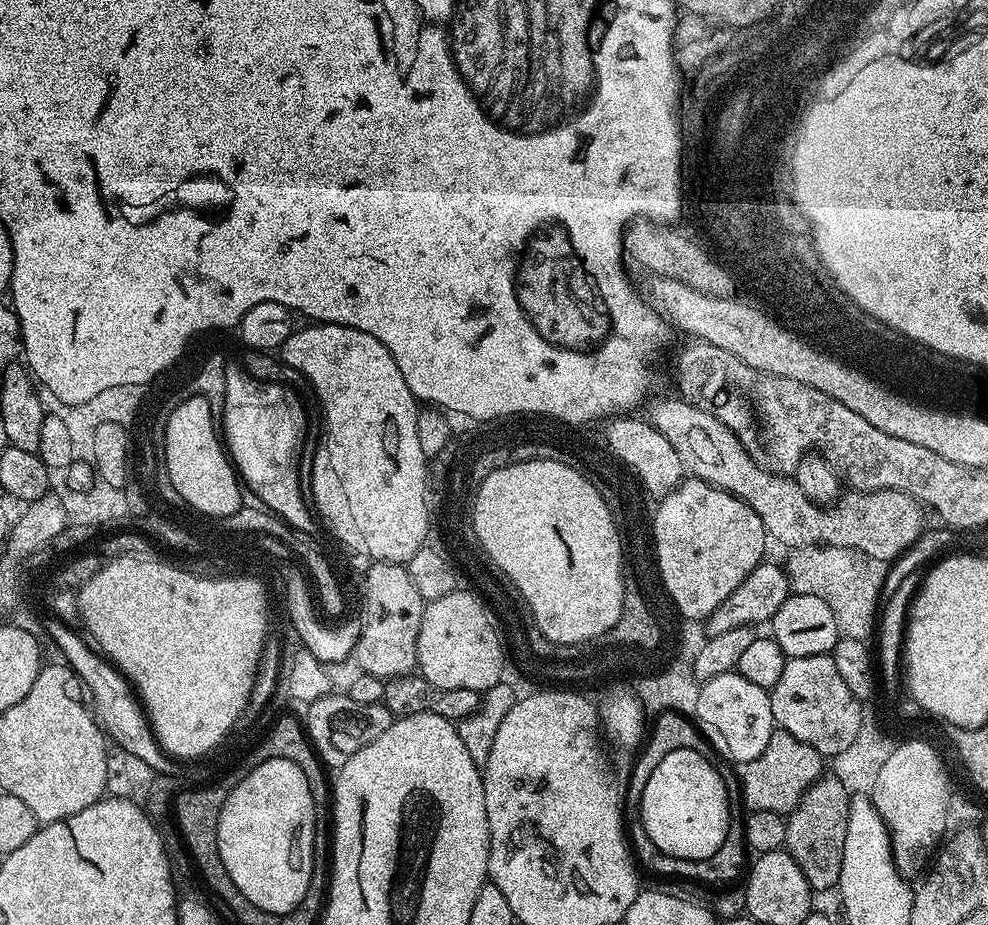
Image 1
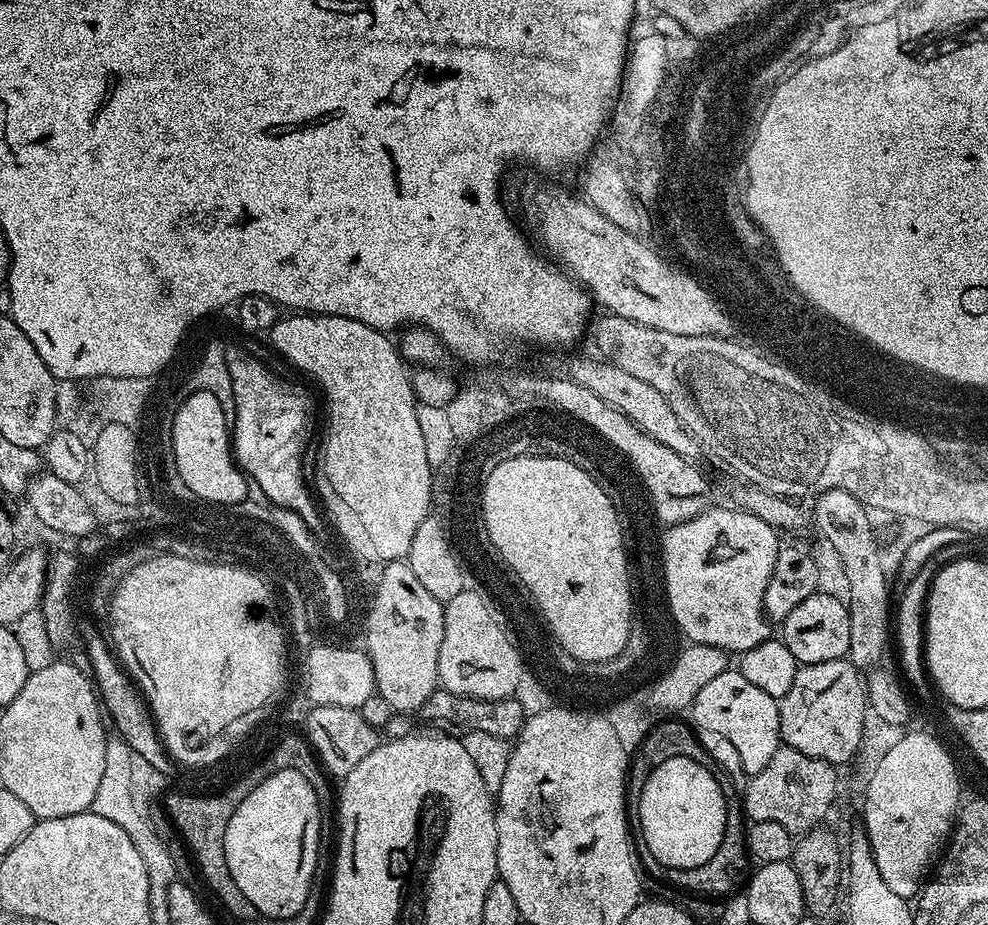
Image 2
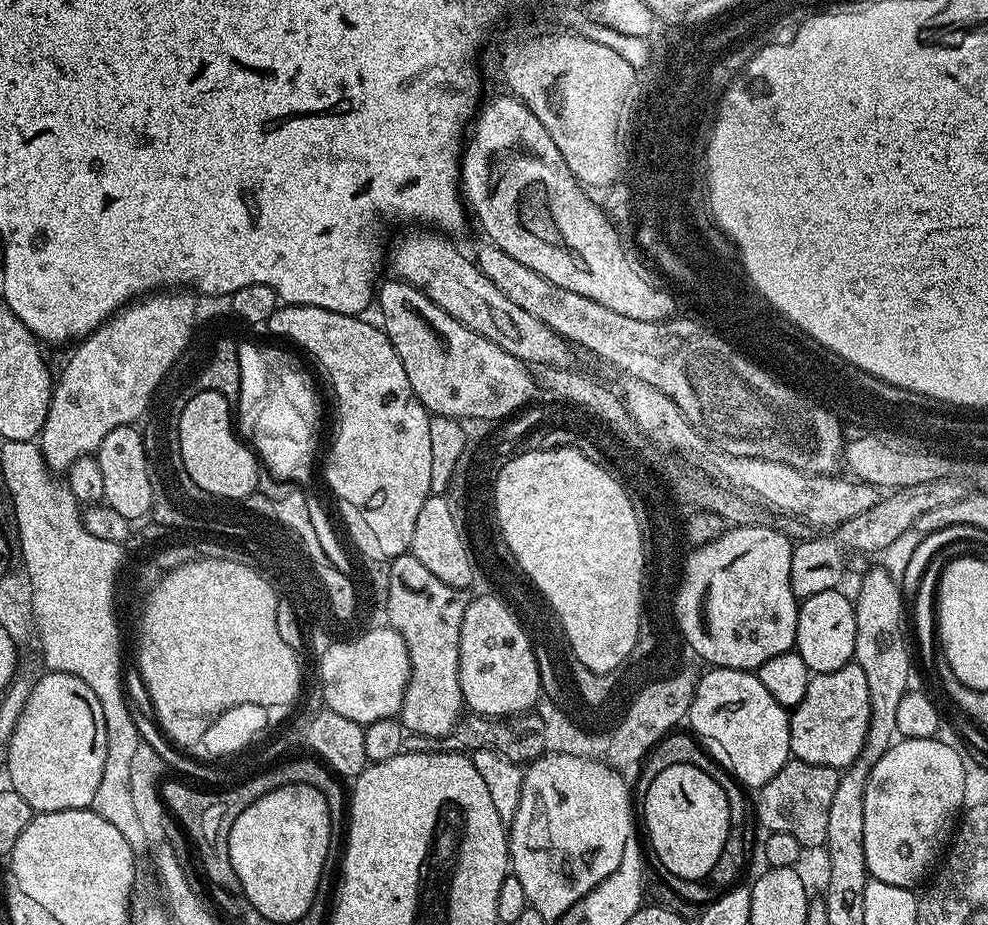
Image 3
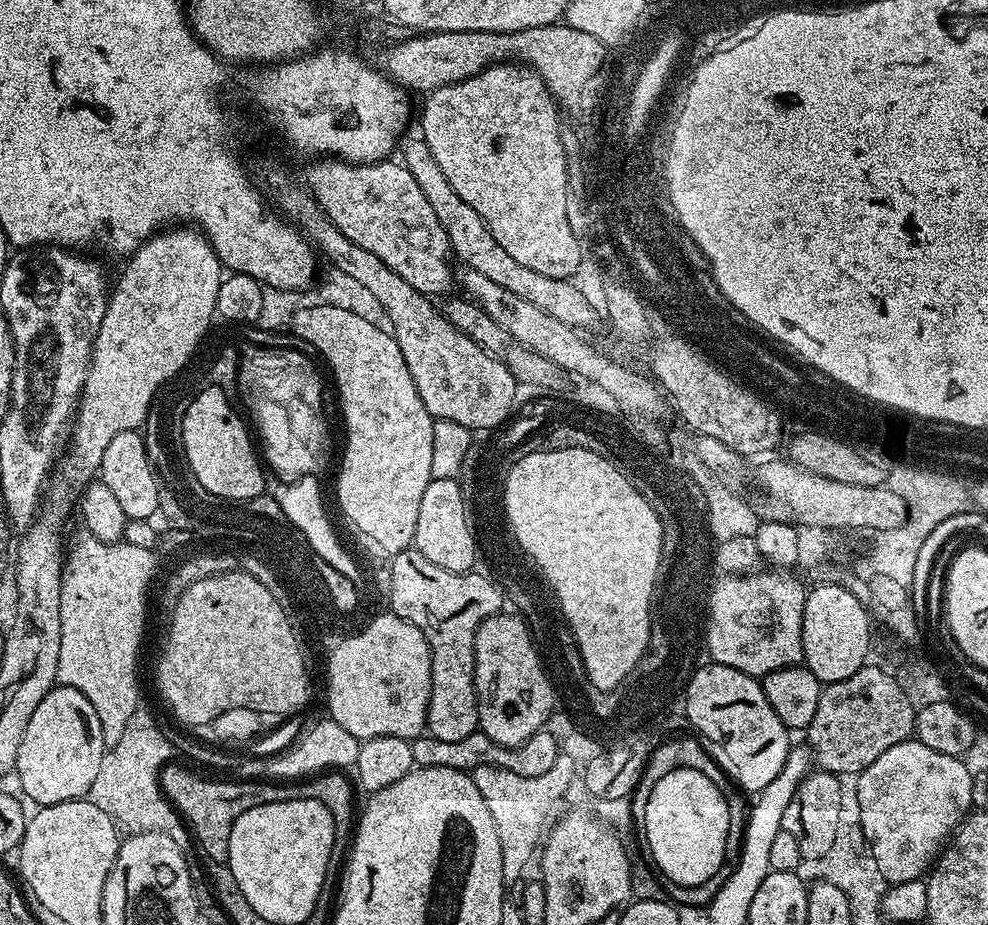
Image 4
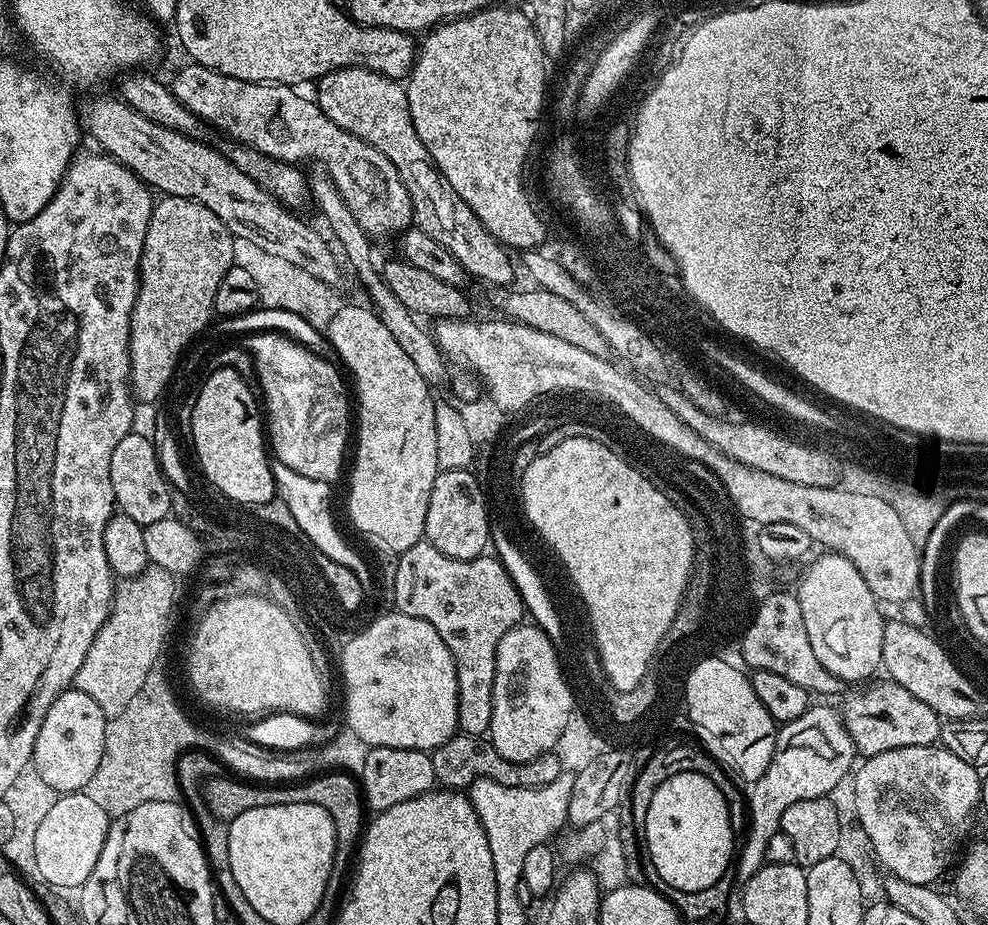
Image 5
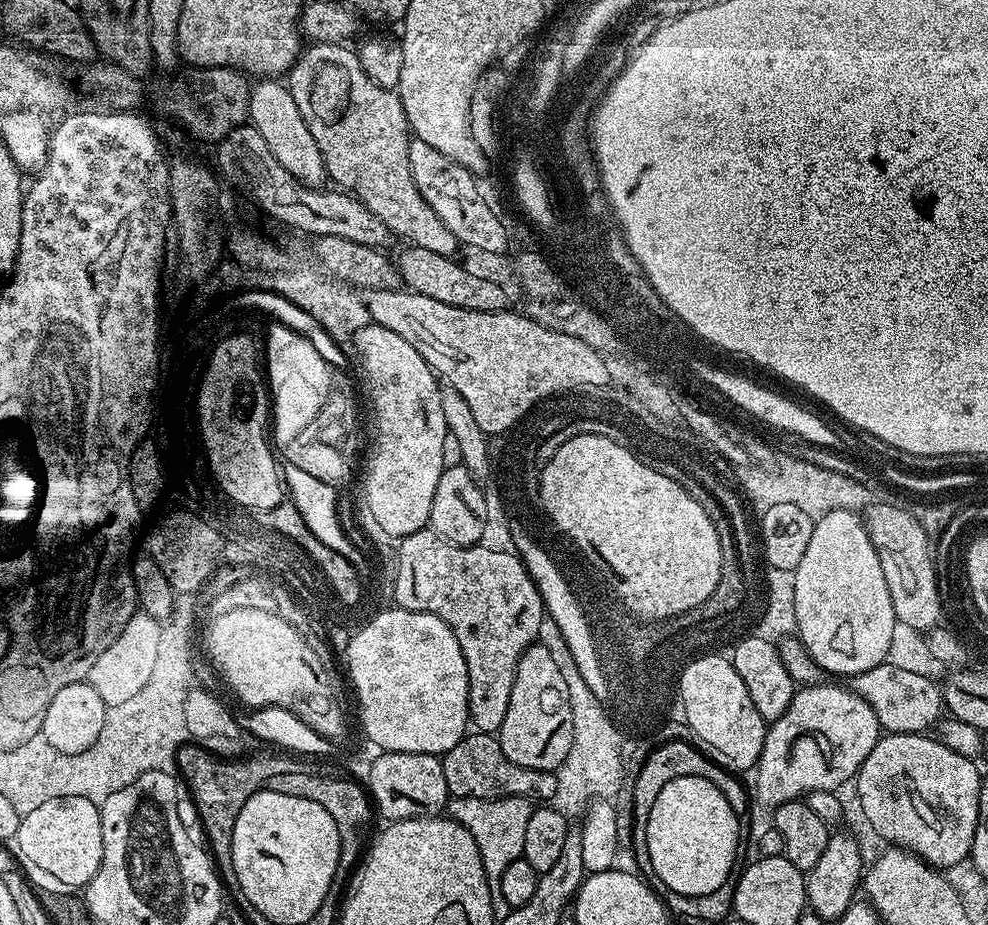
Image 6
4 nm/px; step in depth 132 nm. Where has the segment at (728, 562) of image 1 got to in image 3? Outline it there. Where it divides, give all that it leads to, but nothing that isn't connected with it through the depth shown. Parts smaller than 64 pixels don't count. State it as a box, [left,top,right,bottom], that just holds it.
[680,522,800,672]

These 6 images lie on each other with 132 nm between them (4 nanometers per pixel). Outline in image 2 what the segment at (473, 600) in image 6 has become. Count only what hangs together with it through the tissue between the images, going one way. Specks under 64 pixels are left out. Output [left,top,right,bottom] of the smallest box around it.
[366,560,444,714]

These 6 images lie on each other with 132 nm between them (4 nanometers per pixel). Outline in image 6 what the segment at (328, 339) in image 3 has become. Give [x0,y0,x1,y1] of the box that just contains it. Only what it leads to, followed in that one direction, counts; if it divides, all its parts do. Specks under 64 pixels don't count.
[354,322,448,538]

